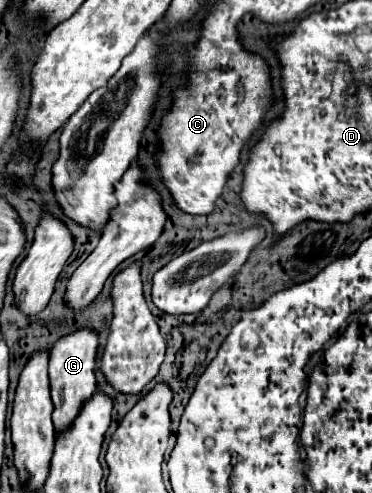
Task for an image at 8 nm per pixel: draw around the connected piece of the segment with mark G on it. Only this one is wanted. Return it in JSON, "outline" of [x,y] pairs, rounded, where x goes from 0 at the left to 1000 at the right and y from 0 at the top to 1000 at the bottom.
{"outline":[[[218,663],[175,684],[164,684],[132,724],[132,773],[137,773],[137,809],[148,822],[142,834],[142,858],[148,870],[169,870],[202,838],[212,838],[212,822],[234,813],[234,805],[255,789],[255,740],[261,740],[261,704],[266,704],[266,671],[250,663]]]}

